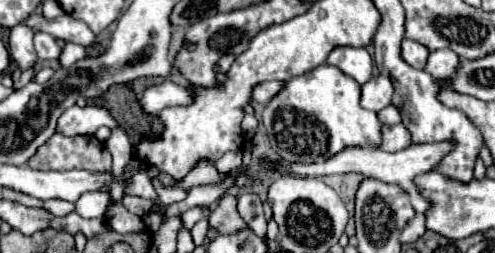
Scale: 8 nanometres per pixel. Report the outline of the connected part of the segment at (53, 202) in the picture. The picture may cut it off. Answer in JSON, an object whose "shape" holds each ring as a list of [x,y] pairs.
{"shape":[[[49,199],[49,201],[45,203],[45,209],[47,209],[49,213],[53,213],[53,215],[63,217],[63,215],[71,213],[71,211],[75,209],[75,205],[69,203],[69,201],[61,201],[61,199]]]}

